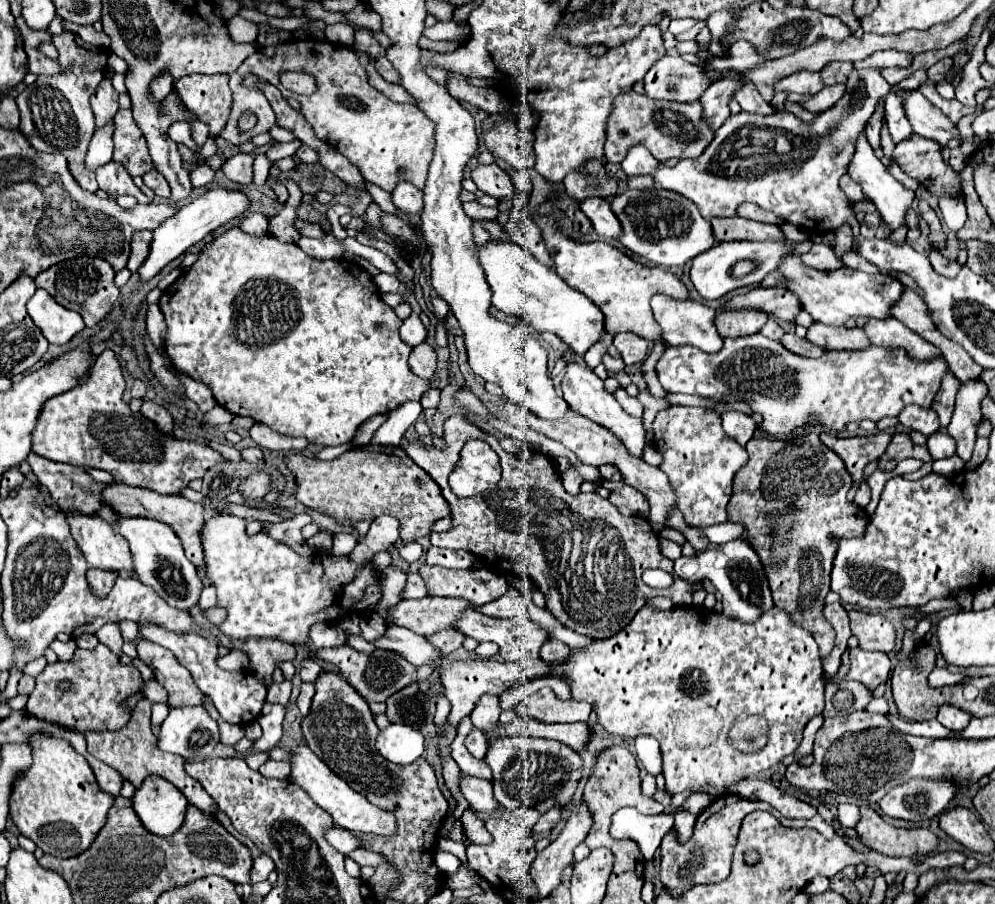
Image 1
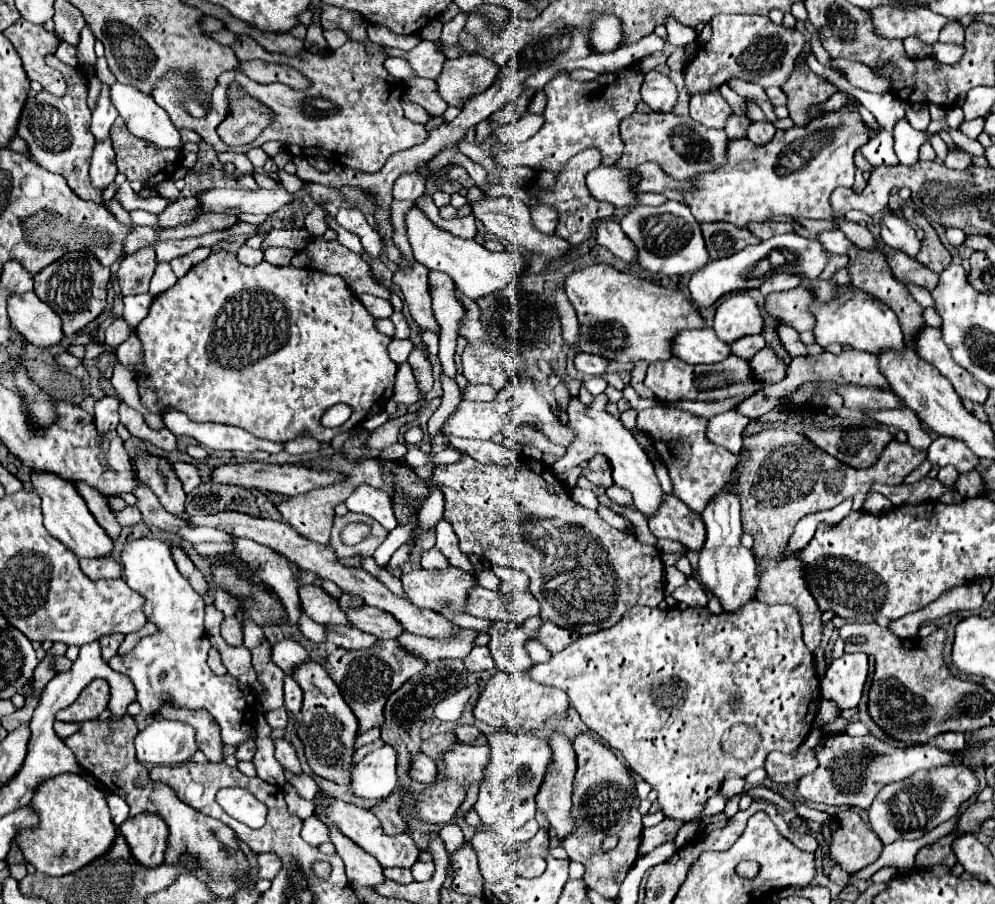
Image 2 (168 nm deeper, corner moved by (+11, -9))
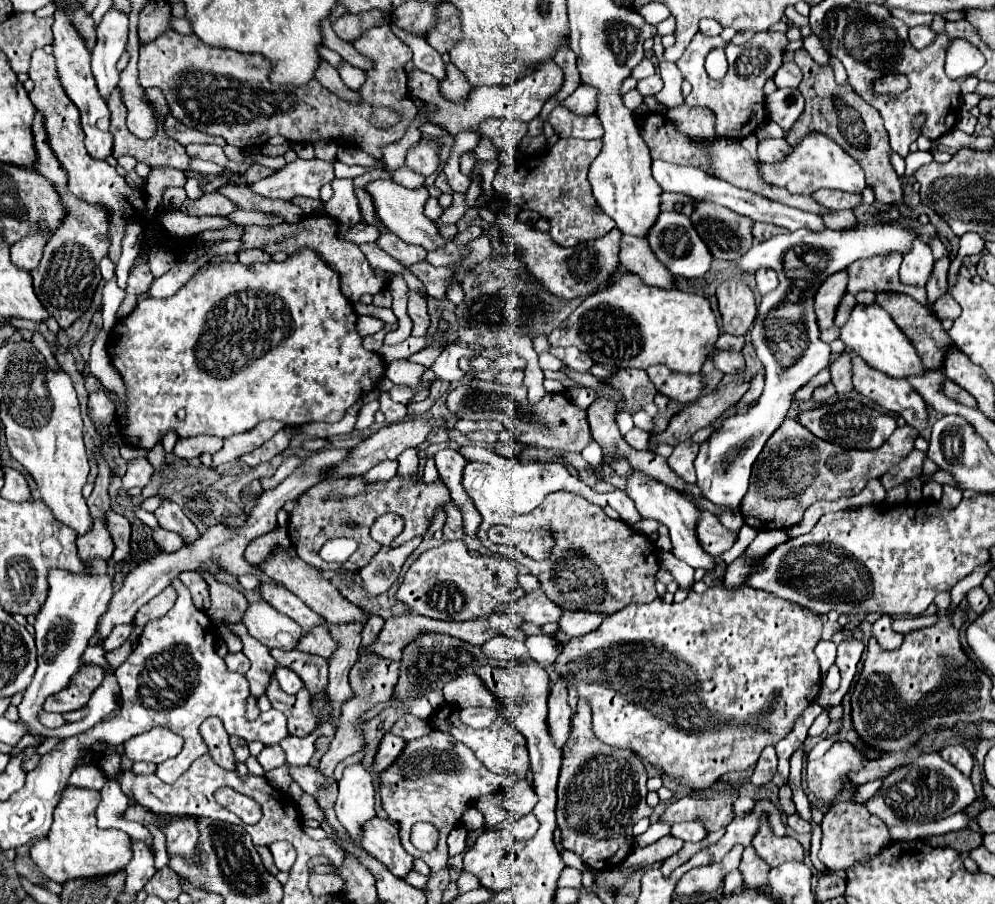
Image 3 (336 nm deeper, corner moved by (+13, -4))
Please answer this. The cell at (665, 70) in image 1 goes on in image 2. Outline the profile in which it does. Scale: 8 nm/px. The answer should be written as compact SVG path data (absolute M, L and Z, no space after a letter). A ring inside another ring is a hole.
M649 71L641 87L641 97L643 103L649 105L653 111L661 111L661 113L673 111L677 103L677 87L667 75L659 71Z

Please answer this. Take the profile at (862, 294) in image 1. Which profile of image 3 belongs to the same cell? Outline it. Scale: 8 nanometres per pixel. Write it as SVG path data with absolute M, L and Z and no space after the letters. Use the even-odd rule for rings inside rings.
M857 304L847 324L841 328L839 338L847 344L847 348L851 348L857 356L861 356L869 366L889 374L891 378L909 378L909 376L921 376L927 372L911 340L899 330L893 318L883 308L879 308L879 304L873 304L873 306Z

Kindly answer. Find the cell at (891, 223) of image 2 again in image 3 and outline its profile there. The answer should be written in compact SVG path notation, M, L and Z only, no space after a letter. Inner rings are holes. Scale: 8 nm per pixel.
M919 240L911 248L911 254L903 256L899 278L903 284L909 284L909 286L925 286L933 272L933 264L935 264L935 258L931 254L931 248Z

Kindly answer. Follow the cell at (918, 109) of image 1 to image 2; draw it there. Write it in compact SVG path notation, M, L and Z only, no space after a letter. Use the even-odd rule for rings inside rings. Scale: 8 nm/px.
M949 149L945 165L949 169L955 169L955 171L971 171L973 161L971 161L971 155L967 151L963 151L963 149Z

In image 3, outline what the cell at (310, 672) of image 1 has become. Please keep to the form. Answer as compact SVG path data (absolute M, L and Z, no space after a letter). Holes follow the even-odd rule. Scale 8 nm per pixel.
M249 602L241 622L247 632L269 650L293 650L297 638L301 638L303 634L303 628L299 628L289 616L277 612L267 602Z

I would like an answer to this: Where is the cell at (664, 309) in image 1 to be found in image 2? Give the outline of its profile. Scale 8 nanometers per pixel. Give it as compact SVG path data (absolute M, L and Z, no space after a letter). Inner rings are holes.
M711 327L701 329L681 329L671 345L669 351L673 357L683 359L685 363L717 363L729 355L729 345L721 343Z

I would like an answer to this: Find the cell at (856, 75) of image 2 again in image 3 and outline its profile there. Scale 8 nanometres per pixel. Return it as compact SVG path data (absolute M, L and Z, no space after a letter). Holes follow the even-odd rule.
M815 34L807 36L803 40L803 46L811 54L811 58L815 58L815 62L821 62L821 64L827 64L829 62L829 54L827 54L827 50L823 48L823 44L819 42L819 38Z

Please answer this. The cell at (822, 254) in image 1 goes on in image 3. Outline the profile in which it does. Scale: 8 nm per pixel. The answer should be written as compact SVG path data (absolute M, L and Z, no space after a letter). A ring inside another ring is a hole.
M759 268L755 272L755 280L757 280L757 290L761 294L767 294L767 292L775 290L775 286L779 284L775 270L769 270L769 268Z

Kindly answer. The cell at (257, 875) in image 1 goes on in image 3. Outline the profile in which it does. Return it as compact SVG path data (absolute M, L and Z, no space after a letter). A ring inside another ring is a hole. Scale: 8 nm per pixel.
M275 842L269 846L271 848L271 854L273 854L273 860L275 860L275 866L279 870L291 870L295 858L297 858L297 852L295 848L289 844L289 842Z

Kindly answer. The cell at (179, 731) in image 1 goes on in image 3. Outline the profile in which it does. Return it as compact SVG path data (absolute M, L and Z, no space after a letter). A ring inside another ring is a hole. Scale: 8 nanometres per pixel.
M157 726L135 738L129 738L123 744L123 756L127 756L133 762L143 760L143 762L161 764L163 760L177 756L181 748L183 748L183 738L179 738L167 728Z

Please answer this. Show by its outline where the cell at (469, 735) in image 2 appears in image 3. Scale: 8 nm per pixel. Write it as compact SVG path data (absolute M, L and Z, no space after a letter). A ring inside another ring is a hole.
M465 708L461 710L461 720L471 728L487 728L495 722L499 712L495 708Z

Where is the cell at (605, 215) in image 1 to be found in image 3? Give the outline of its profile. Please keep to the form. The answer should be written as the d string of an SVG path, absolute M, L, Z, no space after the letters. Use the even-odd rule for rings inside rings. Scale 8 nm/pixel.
M623 236L619 256L621 256L621 266L627 272L637 274L647 286L657 286L663 290L677 288L675 276L655 258L647 240L635 236Z

